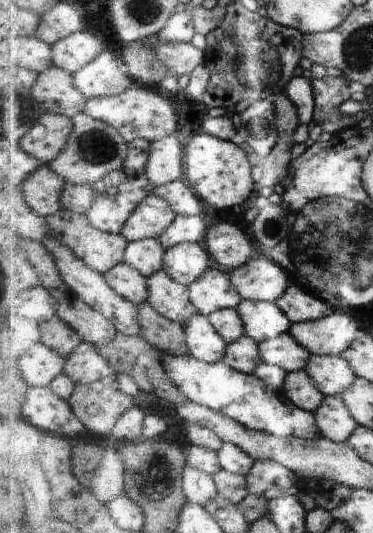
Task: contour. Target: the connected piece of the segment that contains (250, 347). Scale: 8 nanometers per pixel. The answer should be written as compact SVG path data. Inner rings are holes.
M246 335L238 342L232 342L227 349L227 357L223 359L230 367L252 375L263 365L263 351L259 341Z

